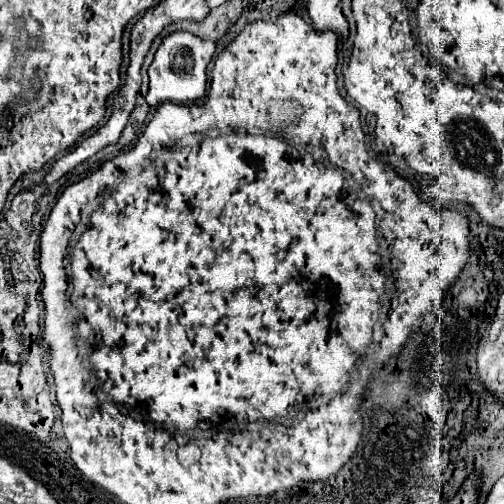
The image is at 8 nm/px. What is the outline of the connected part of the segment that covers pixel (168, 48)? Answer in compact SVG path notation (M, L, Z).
M188 30L172 32L162 38L158 52L154 54L154 62L148 68L150 86L146 94L146 102L150 106L162 102L194 102L206 92L206 68L214 56L216 44L212 40L204 40Z

